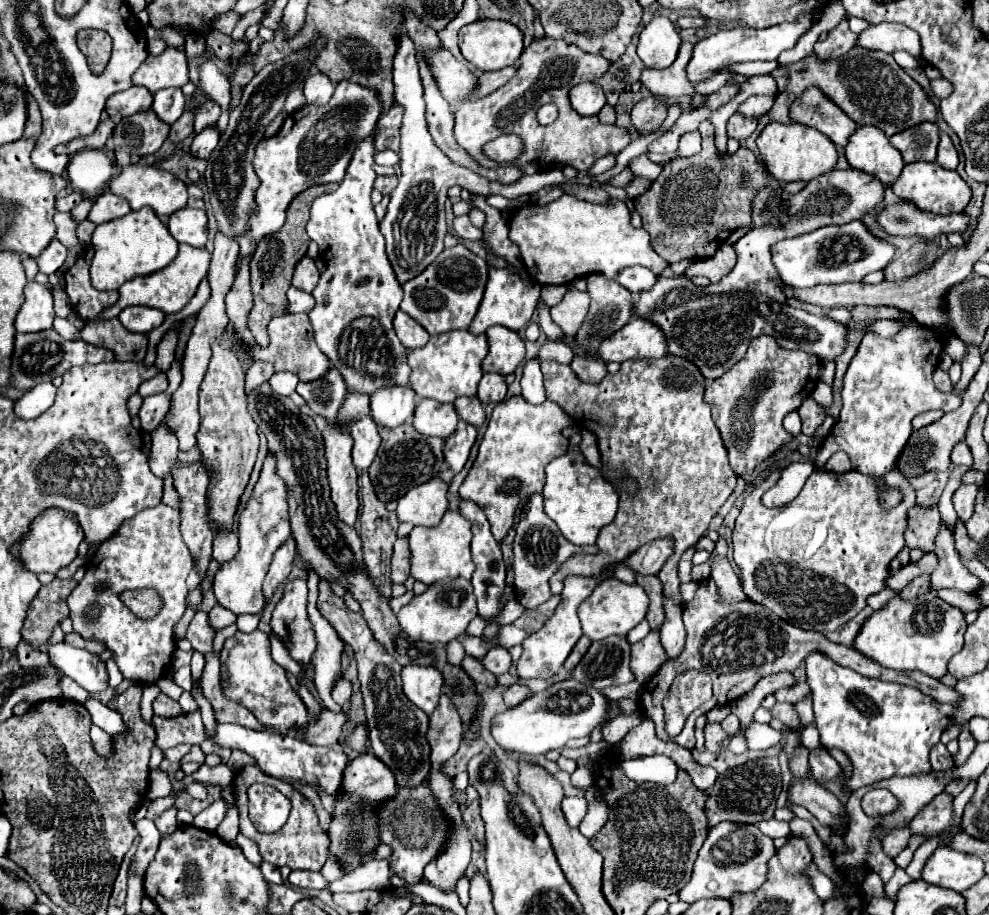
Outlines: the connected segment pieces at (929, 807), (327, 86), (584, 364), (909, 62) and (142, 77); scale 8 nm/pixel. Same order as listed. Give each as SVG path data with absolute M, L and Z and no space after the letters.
M940 792L930 804L926 804L912 818L910 828L912 828L912 834L926 834L926 836L946 832L942 838L942 844L946 844L952 834L960 832L958 822L952 818L952 796L946 792Z
M322 72L310 76L304 84L304 96L306 96L306 104L314 104L314 106L324 106L328 104L328 100L332 98L334 86L330 82L330 78Z
M602 274L588 276L588 296L590 296L590 308L588 308L588 314L586 314L582 326L578 328L578 332L574 336L576 350L574 350L574 358L572 358L570 366L582 382L596 384L608 374L606 362L596 354L596 350L604 342L604 338L610 338L614 332L618 332L622 326L628 324L628 320L634 314L634 302L632 302L632 294L626 288L620 288L620 284L616 284L616 280L608 280Z
M894 52L892 56L902 68L918 68L920 66L920 62L916 58L912 58L908 52Z
M166 48L162 54L154 56L148 54L148 58L142 62L142 66L134 72L132 82L136 86L150 88L150 92L158 92L160 88L182 88L188 82L188 62L186 54L178 48Z

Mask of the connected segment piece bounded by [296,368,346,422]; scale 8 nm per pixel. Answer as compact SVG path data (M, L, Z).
M330 368L330 372L312 382L312 384L304 384L300 382L296 392L306 400L306 404L320 416L324 416L326 420L334 420L338 414L340 404L344 402L346 396L346 388L344 388L344 380L340 380L340 374L336 372L336 368Z

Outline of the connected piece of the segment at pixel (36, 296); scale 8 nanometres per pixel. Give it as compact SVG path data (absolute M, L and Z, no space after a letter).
M28 282L24 288L24 304L16 316L16 332L42 332L52 328L54 308L52 294L38 282Z

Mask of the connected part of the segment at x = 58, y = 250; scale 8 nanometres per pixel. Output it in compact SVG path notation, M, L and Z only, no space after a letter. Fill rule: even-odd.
M52 240L52 242L48 244L48 248L40 254L40 258L38 258L36 262L38 262L40 272L52 274L52 272L60 270L64 258L66 258L66 248L64 248L58 240Z

